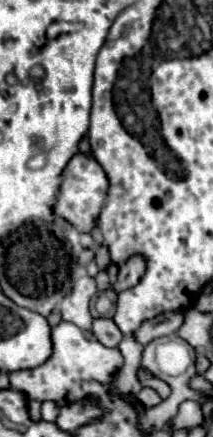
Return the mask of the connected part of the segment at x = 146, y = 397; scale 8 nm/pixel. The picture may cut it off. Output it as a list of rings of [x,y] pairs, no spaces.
[[[143,388],[139,394],[137,394],[137,402],[143,406],[143,408],[151,408],[151,406],[157,406],[161,402],[159,394],[153,390],[153,388]]]

